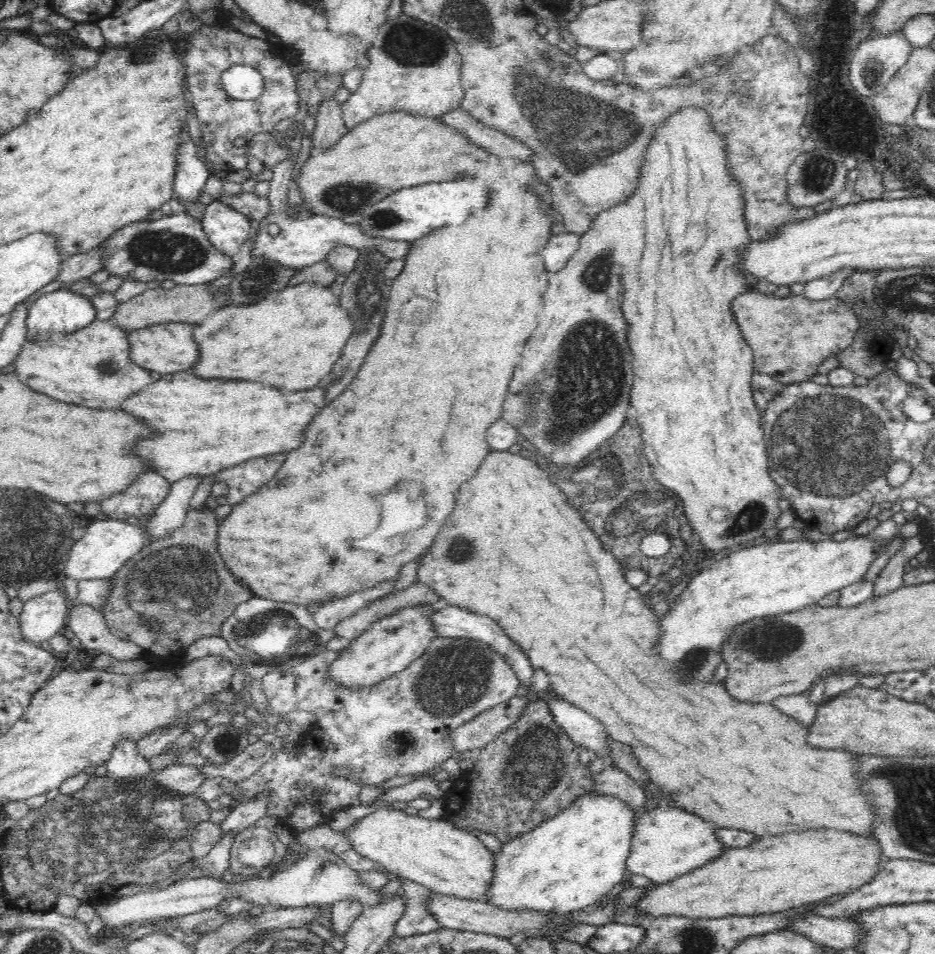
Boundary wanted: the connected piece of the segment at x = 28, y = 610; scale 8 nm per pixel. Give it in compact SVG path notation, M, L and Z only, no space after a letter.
M58 590L24 601L17 618L22 637L34 645L43 646L64 631L69 610L70 603L66 595Z

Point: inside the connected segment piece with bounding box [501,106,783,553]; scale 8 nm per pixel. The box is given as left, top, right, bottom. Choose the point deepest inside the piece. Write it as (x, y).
(670, 252)

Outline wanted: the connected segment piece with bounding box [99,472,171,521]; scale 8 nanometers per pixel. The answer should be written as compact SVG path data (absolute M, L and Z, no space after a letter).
M158 472L142 474L130 488L122 494L110 496L100 502L103 517L124 521L129 516L150 516L168 496L170 481Z

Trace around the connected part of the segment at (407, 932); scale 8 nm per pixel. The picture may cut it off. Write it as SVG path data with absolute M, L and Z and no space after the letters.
M403 878L400 891L406 899L406 912L395 924L395 934L398 937L412 936L413 934L427 933L442 929L441 924L429 913L428 900L432 891L425 886Z

